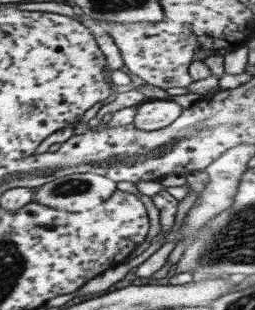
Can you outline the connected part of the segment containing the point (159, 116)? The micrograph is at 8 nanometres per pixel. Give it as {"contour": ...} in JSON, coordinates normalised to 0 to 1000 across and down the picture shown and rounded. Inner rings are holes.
{"contour":[[[584,319],[533,348],[522,403],[557,419],[612,419],[671,403],[722,355],[678,323]]]}

